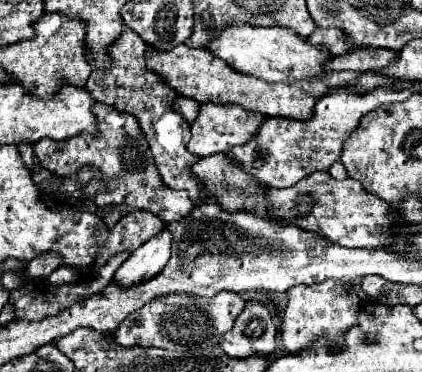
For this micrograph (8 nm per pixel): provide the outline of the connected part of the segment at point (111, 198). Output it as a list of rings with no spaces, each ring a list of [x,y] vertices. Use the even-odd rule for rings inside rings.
[[[96,103],[94,115],[98,117],[98,135],[82,133],[64,141],[42,139],[38,145],[34,143],[34,153],[38,155],[42,167],[60,177],[74,177],[82,167],[88,165],[96,169],[100,177],[94,177],[90,183],[86,183],[86,187],[82,185],[80,191],[86,195],[86,199],[102,209],[108,205],[128,205],[132,209],[150,209],[168,223],[184,219],[190,209],[194,209],[194,203],[190,203],[186,191],[176,191],[162,183],[138,121],[132,115],[116,111],[114,107],[106,107],[106,103]]]

